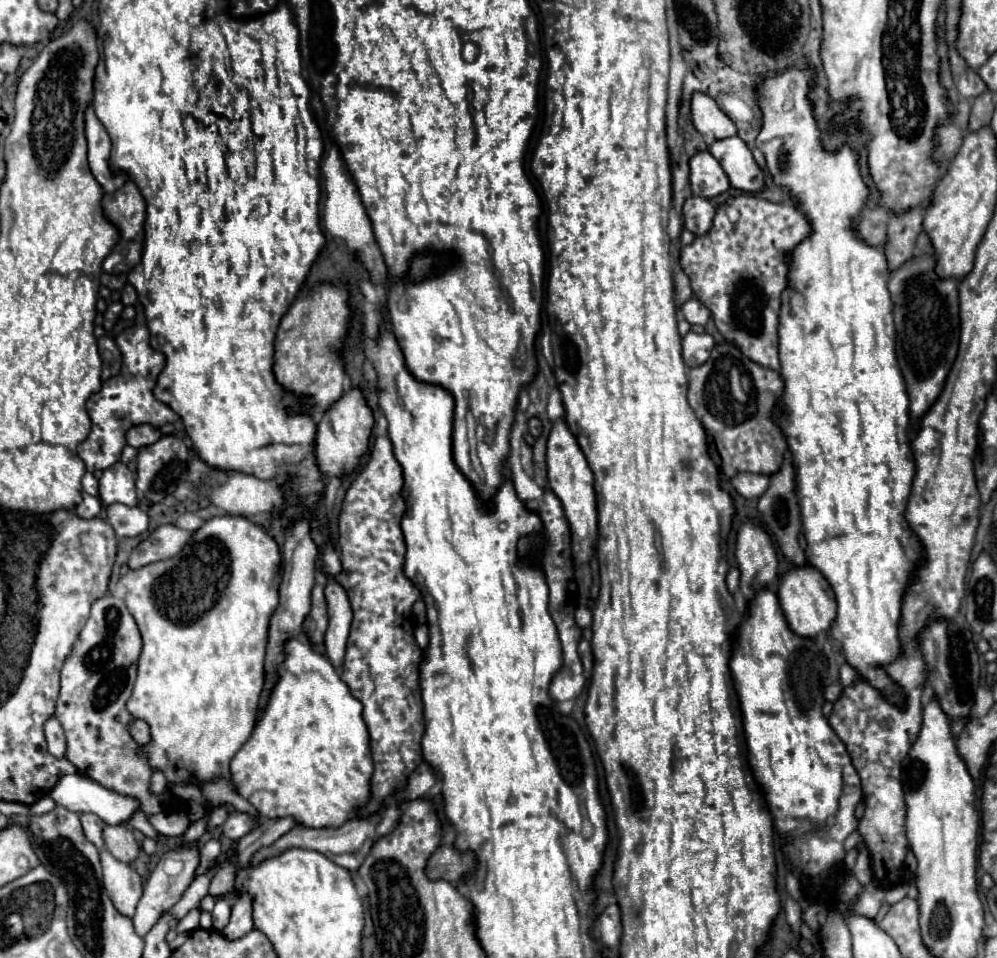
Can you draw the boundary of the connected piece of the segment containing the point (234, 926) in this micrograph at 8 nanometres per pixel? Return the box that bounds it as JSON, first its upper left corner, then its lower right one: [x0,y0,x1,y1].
[222,894,254,940]

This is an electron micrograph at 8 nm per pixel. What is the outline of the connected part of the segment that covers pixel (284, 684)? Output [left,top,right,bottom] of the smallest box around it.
[230,638,372,828]

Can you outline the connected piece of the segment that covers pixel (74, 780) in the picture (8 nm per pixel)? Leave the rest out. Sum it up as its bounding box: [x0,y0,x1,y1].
[48,774,138,824]

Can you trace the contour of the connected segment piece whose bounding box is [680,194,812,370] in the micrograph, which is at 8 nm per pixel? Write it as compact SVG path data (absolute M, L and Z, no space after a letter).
M744 194L738 198L732 198L732 206L740 210L738 226L734 226L726 216L726 204L718 208L714 226L706 236L698 236L690 246L682 248L682 268L692 280L692 290L696 298L710 308L712 318L716 322L718 332L724 336L728 344L734 344L740 348L740 352L750 358L752 362L770 368L780 370L778 362L778 314L780 314L780 296L784 288L788 286L788 260L794 252L794 248L810 238L812 226L808 216L798 210L792 202L768 202L764 198L758 198L754 194Z

